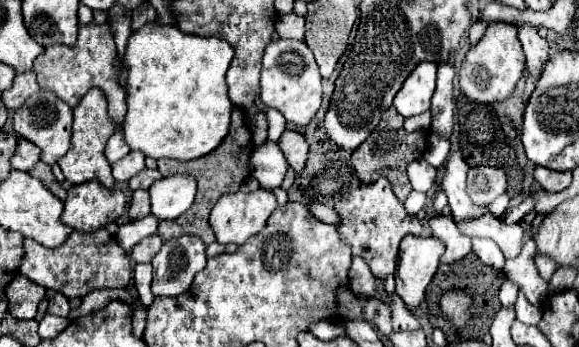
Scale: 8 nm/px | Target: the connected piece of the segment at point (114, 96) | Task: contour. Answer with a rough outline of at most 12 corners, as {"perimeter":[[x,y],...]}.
{"perimeter":[[110,25],[80,27],[76,45],[46,47],[32,71],[72,109],[92,87],[126,115]]}

